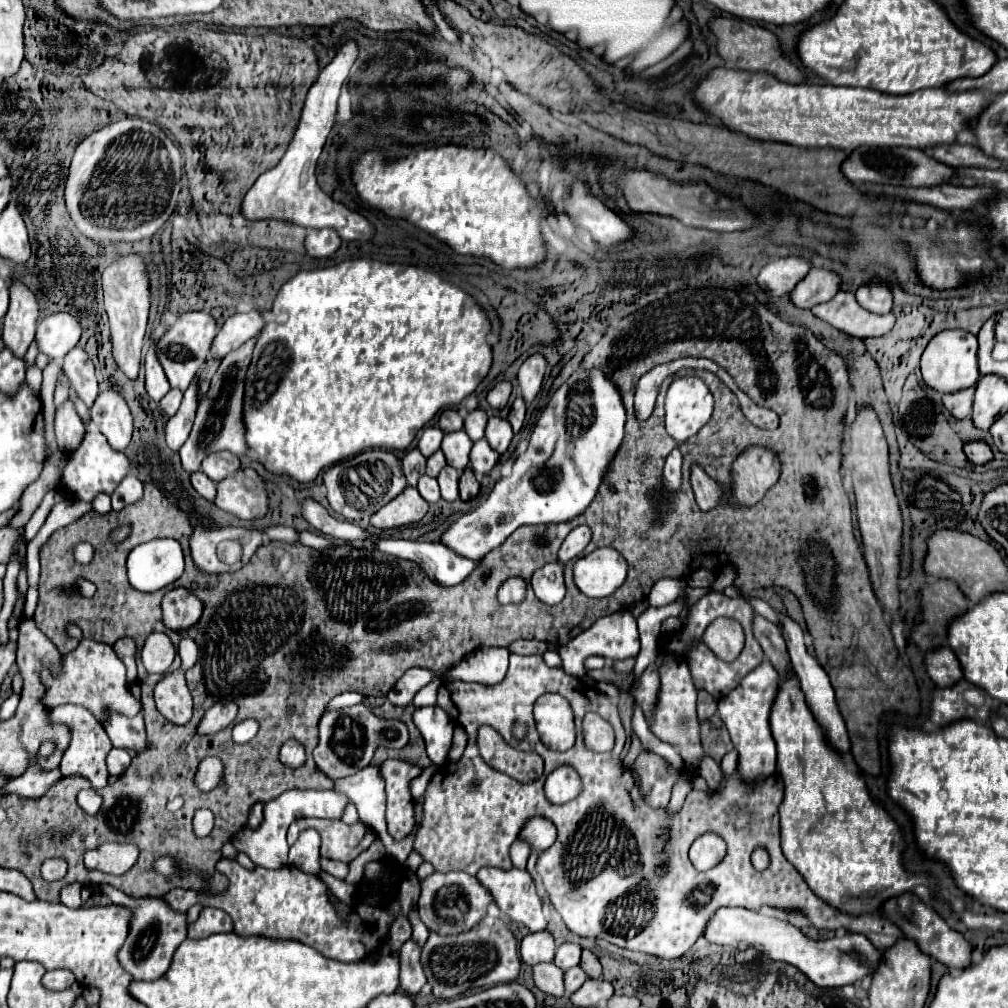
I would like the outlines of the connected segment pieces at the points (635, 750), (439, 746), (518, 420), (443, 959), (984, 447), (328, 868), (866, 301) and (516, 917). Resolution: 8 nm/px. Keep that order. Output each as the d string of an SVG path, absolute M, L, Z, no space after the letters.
M633 733L631 737L631 745L628 754L623 760L625 767L627 768L631 767L642 750L643 750L642 744L639 738L635 733Z
M429 705L429 707L417 707L413 713L413 723L421 731L425 745L427 745L427 755L435 765L445 763L447 751L451 747L453 730L455 723L447 714L445 709L439 705Z
M517 397L515 401L513 401L513 405L511 405L511 411L509 411L509 423L511 423L511 427L513 427L513 431L517 433L519 429L521 429L521 425L523 425L523 419L525 419L525 401L521 399L521 397Z
M487 917L467 935L439 937L431 933L421 951L421 965L427 981L433 987L433 995L437 999L455 999L481 987L489 989L493 985L515 981L521 961L517 953L517 939L511 929L503 923L503 919Z
M969 441L963 445L963 451L965 451L967 459L971 463L977 463L977 465L983 465L983 463L993 459L993 453L985 441Z
M320 857L320 865L322 870L331 874L332 876L344 880L349 872L349 865L339 861L330 860Z
M877 283L877 285L867 285L867 287L859 287L859 291L855 293L857 297L857 303L871 311L871 313L877 313L877 315L887 315L891 311L891 303L893 303L893 297L891 297L891 291Z
M483 867L479 869L479 881L491 891L493 901L513 923L523 923L529 931L543 931L547 927L541 899L527 871L515 867L509 871Z

